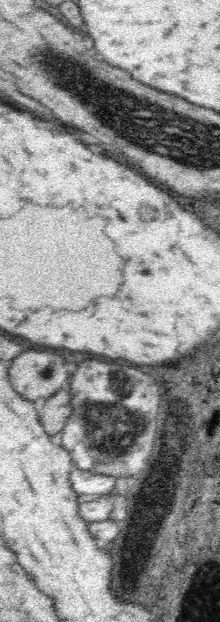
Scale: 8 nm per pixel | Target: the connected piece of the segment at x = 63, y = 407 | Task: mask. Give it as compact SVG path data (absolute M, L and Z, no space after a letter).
M61 388L38 404L40 421L54 439L57 439L59 432L61 432L67 419L71 416L71 412L73 412L71 400L72 393L70 390Z

